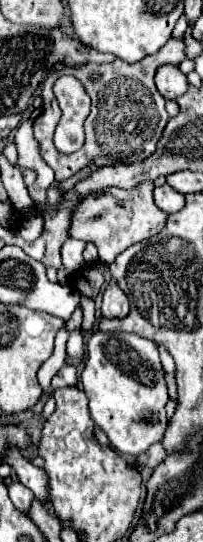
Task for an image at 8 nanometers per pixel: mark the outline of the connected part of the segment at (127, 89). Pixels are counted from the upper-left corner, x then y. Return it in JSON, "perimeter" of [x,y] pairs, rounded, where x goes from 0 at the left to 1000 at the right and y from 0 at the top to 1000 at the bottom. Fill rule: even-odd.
{"perimeter":[[[842,70],[773,100],[724,103],[675,118],[626,118],[626,114],[576,107],[547,118],[448,118],[438,114],[409,122],[320,122],[300,129],[251,133],[212,151],[212,170],[202,170],[212,207],[163,225],[163,240],[172,240],[172,258],[192,262],[192,273],[202,273],[202,288],[271,314],[271,332],[310,336],[448,299],[488,299],[498,306],[507,303],[576,303],[576,299],[655,303],[655,299],[734,292],[764,280],[773,262],[793,255],[793,244],[833,221],[833,214],[813,207],[813,185],[773,170],[764,151],[754,151],[764,129],[793,118],[892,118],[901,111],[911,111],[901,70]],[[300,137],[389,137],[389,148],[429,162],[448,188],[458,188],[448,210],[429,214],[429,221],[414,225],[429,262],[369,284],[300,284],[261,269],[261,244],[300,221],[305,208],[281,181],[261,177],[261,151]],[[458,137],[488,137],[488,148],[458,148],[448,144]]]}

